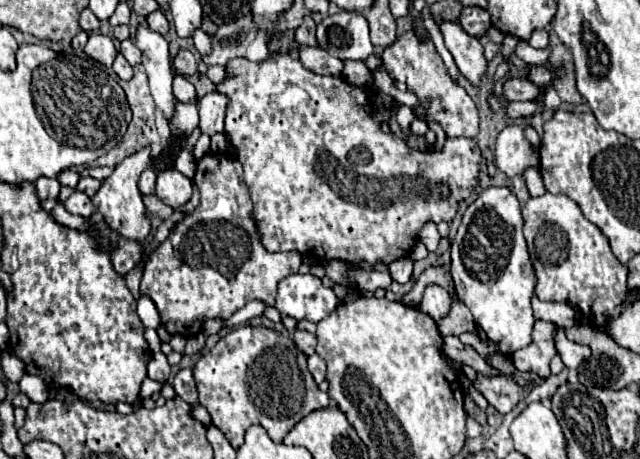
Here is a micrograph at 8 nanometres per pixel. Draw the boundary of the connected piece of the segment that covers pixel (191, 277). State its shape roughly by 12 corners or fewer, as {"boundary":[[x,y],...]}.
{"boundary":[[204,154],[200,204],[152,250],[140,294],[196,336],[274,306],[298,252],[262,246],[238,160]]}

